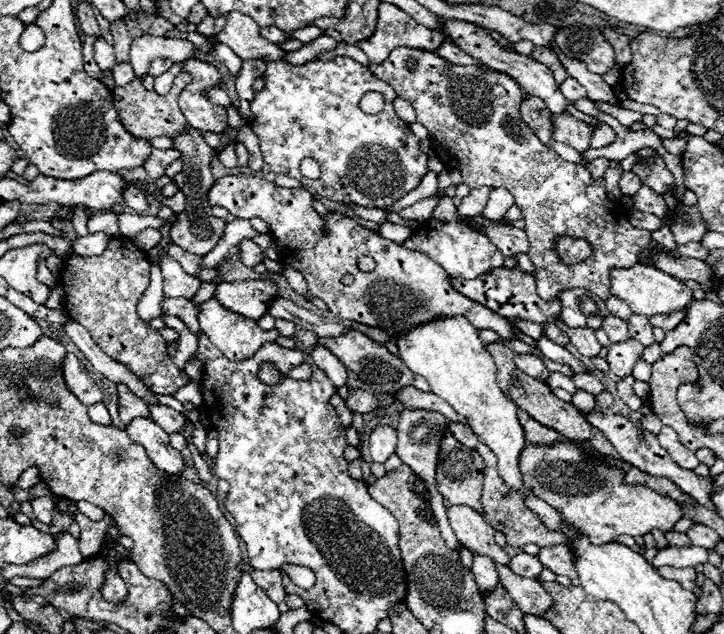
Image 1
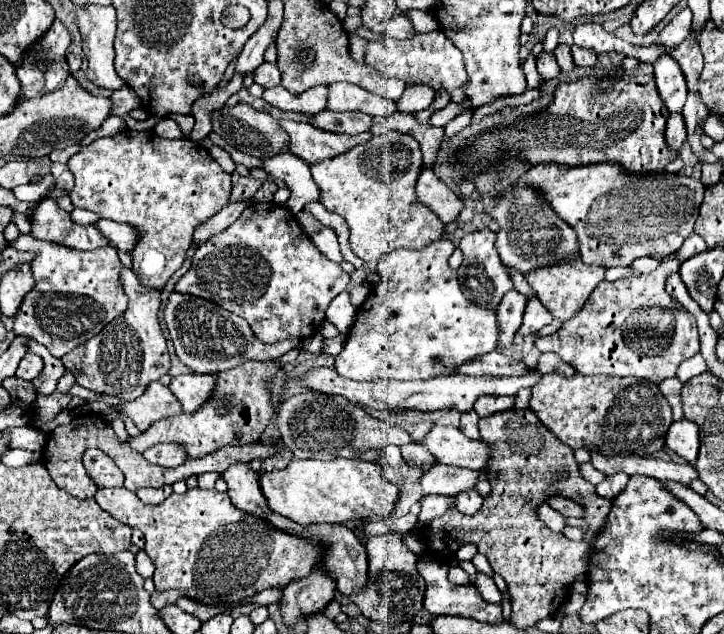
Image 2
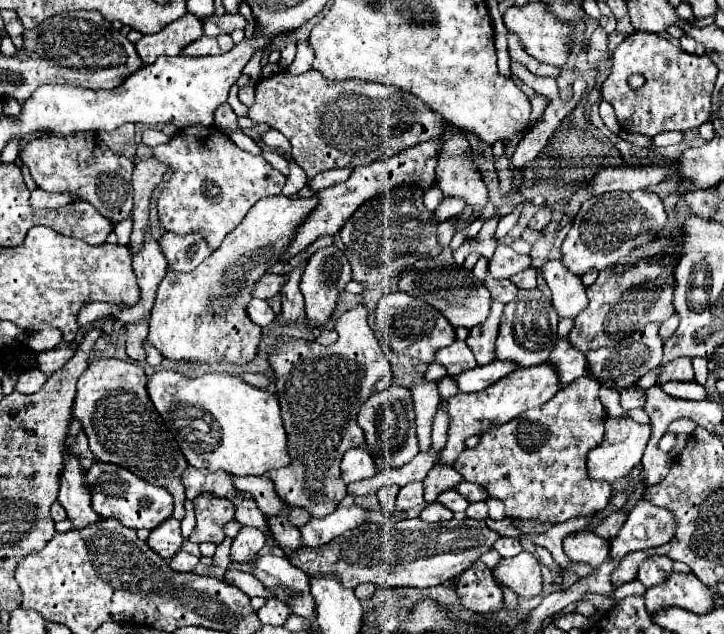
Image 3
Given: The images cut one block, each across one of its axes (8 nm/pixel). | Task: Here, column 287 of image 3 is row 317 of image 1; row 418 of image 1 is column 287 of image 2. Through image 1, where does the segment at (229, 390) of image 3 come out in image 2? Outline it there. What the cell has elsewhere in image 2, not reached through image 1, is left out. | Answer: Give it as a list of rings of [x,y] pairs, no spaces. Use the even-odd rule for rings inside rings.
[[[336,458],[332,462],[322,460],[292,460],[288,468],[268,472],[260,478],[260,488],[266,496],[268,508],[276,514],[282,514],[302,526],[308,524],[346,524],[352,520],[388,520],[394,512],[400,490],[390,480],[384,480],[384,470],[380,464]]]

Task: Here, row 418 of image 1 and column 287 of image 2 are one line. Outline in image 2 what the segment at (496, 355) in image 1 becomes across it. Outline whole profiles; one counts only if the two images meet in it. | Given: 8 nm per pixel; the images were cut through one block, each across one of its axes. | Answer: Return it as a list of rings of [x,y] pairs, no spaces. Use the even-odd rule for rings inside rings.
[[[100,488],[94,498],[110,516],[144,532],[144,552],[156,566],[156,590],[180,588],[186,598],[206,606],[232,610],[256,592],[284,588],[292,580],[308,576],[324,554],[314,542],[280,532],[268,520],[238,510],[218,490],[194,488],[182,496],[170,494],[158,506],[144,504],[126,488]]]

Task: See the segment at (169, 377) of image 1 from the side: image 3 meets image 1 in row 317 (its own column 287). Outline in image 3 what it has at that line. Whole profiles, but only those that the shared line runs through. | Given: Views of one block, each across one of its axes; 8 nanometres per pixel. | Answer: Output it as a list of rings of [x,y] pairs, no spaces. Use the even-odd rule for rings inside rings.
[[[282,70],[268,78],[262,78],[256,86],[256,102],[248,108],[248,118],[254,124],[268,124],[282,132],[292,144],[292,158],[304,172],[308,180],[318,172],[332,168],[356,168],[366,166],[388,148],[410,148],[420,142],[438,138],[442,134],[444,118],[438,112],[432,112],[422,100],[416,96],[386,84],[364,82],[364,80],[344,80],[344,82],[328,82],[318,70],[308,70],[304,74],[290,74]]]

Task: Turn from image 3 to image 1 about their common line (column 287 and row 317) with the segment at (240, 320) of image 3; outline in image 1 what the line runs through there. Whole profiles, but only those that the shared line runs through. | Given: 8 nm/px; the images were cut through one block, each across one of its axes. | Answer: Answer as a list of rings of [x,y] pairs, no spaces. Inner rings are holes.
[[[210,298],[210,300],[200,304],[198,324],[200,324],[202,332],[212,340],[212,344],[216,344],[216,348],[220,348],[220,352],[228,360],[236,360],[236,362],[246,360],[248,356],[252,356],[264,342],[276,342],[280,338],[280,332],[276,328],[274,330],[262,330],[256,320],[240,316],[240,314],[224,308],[216,298]]]

